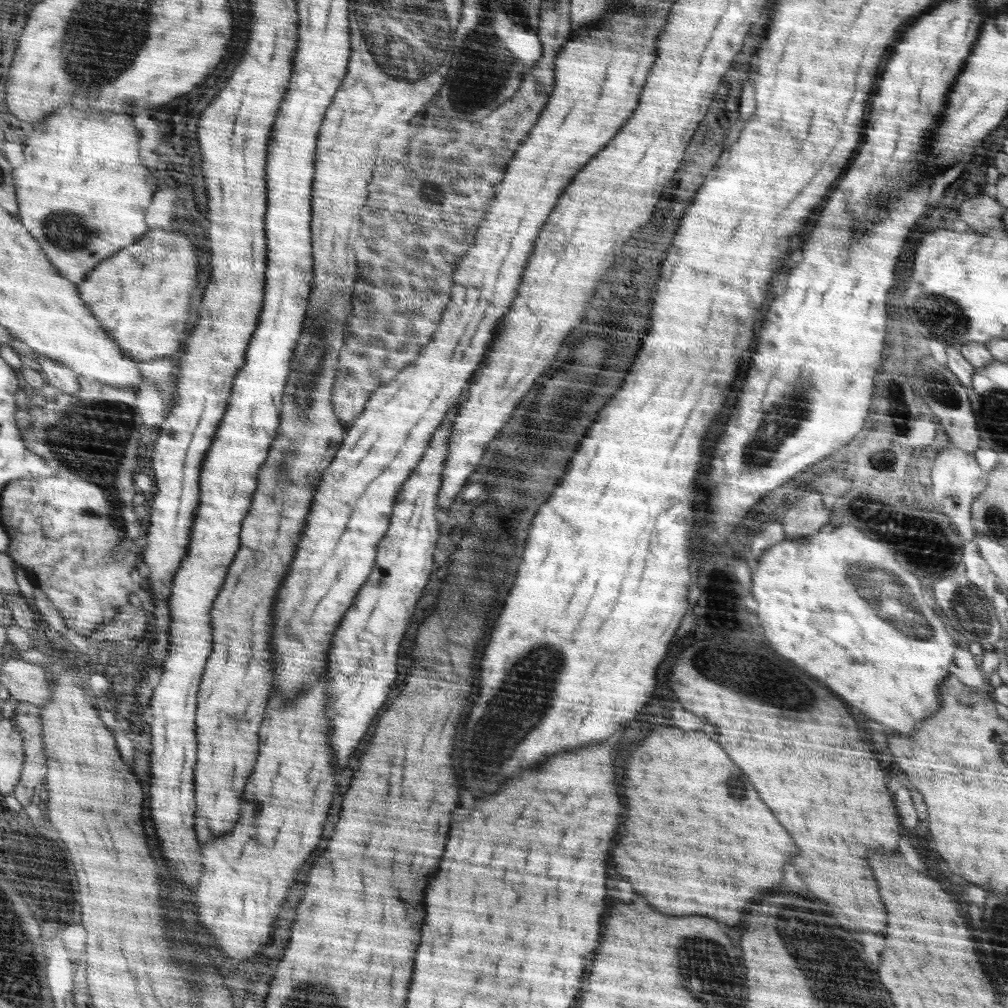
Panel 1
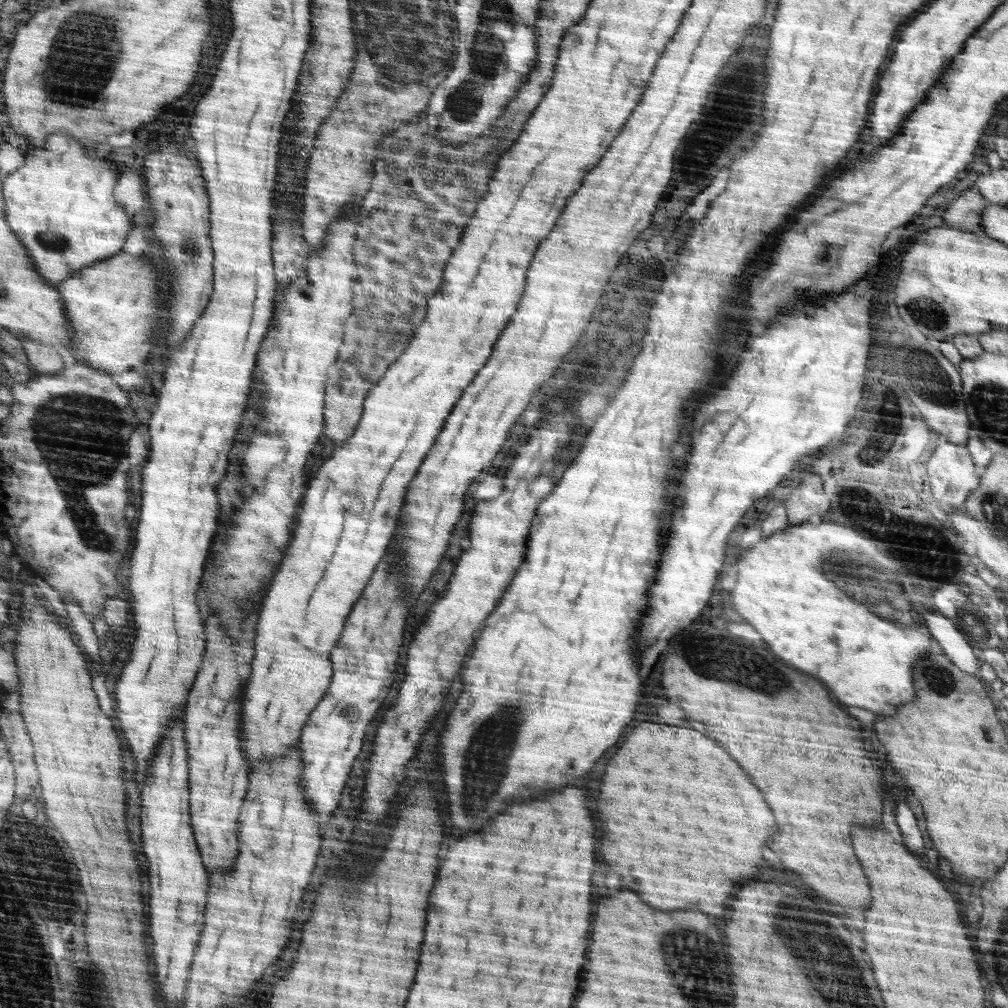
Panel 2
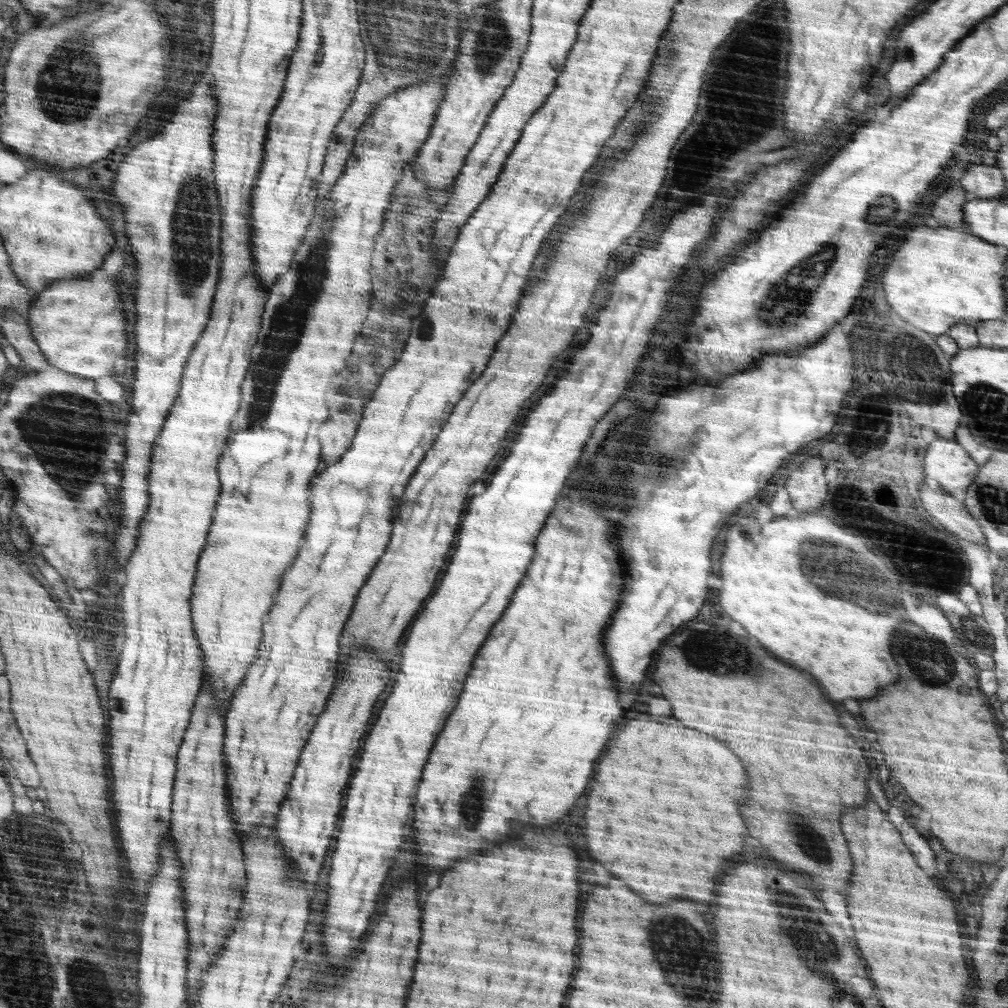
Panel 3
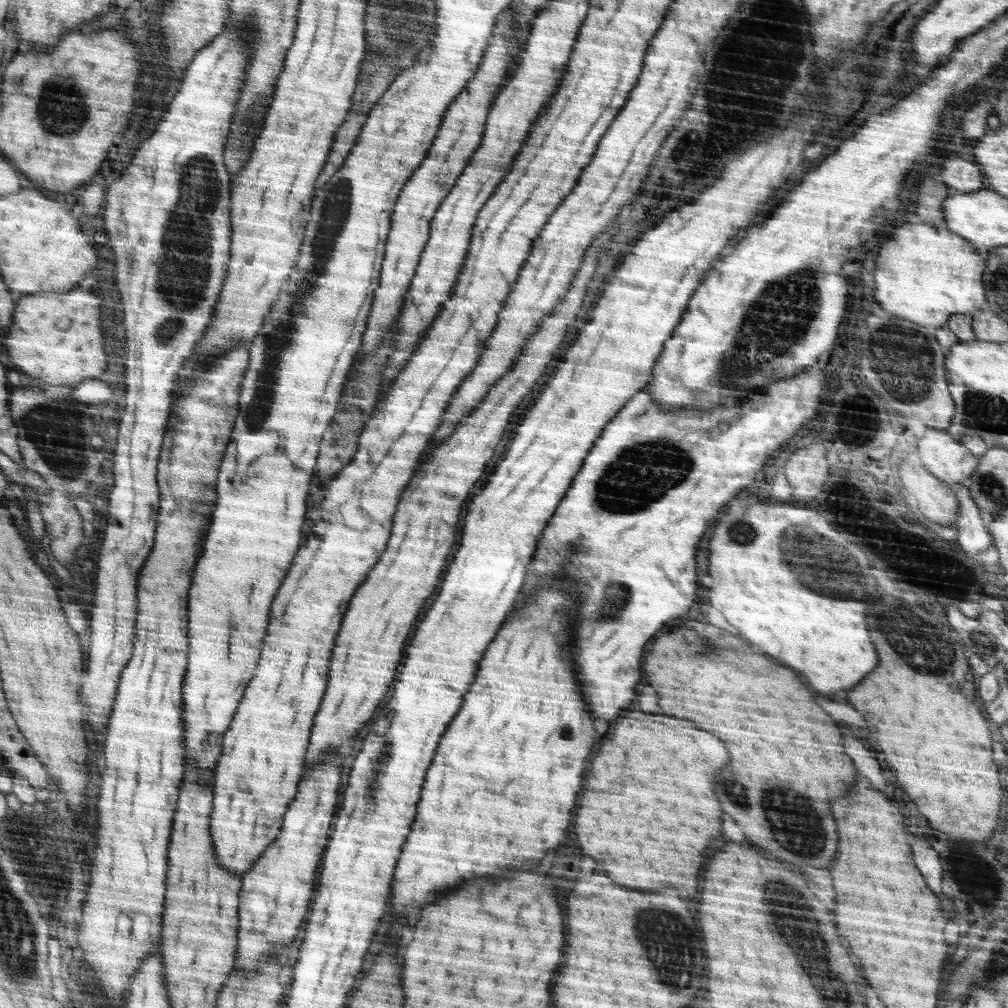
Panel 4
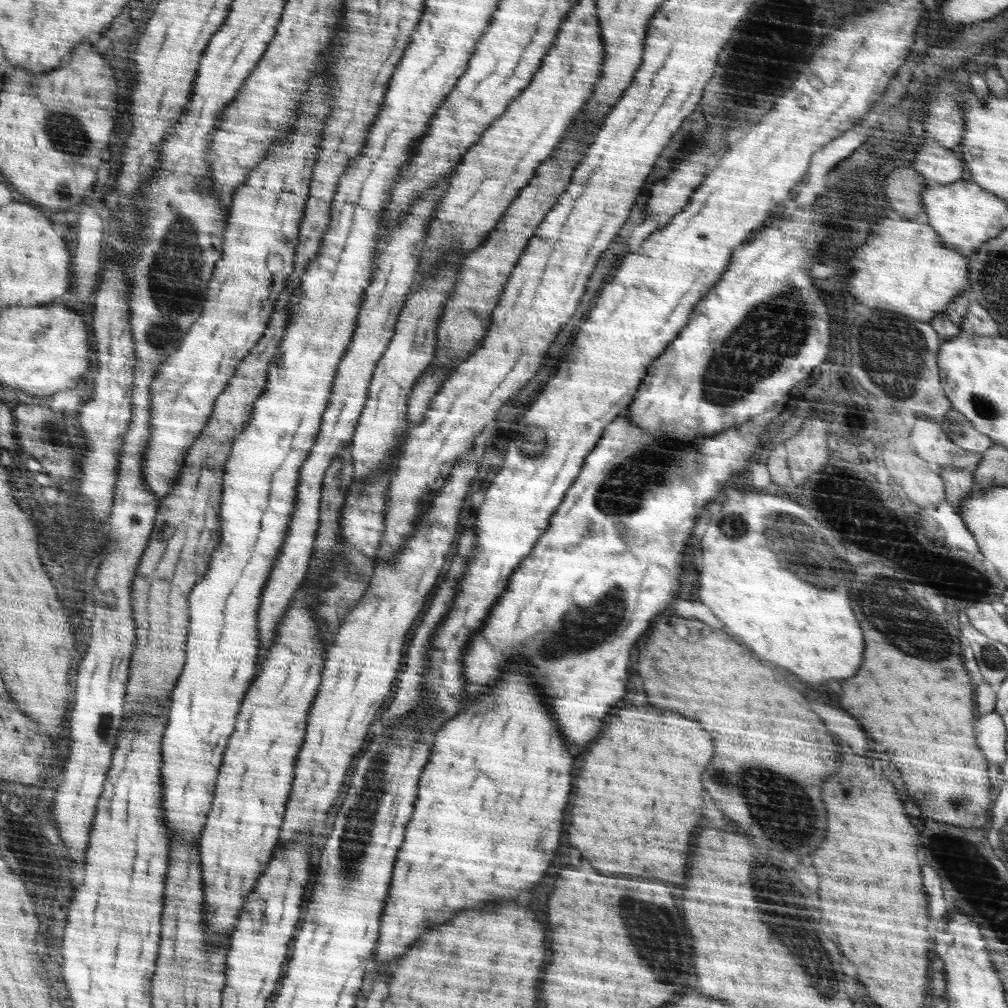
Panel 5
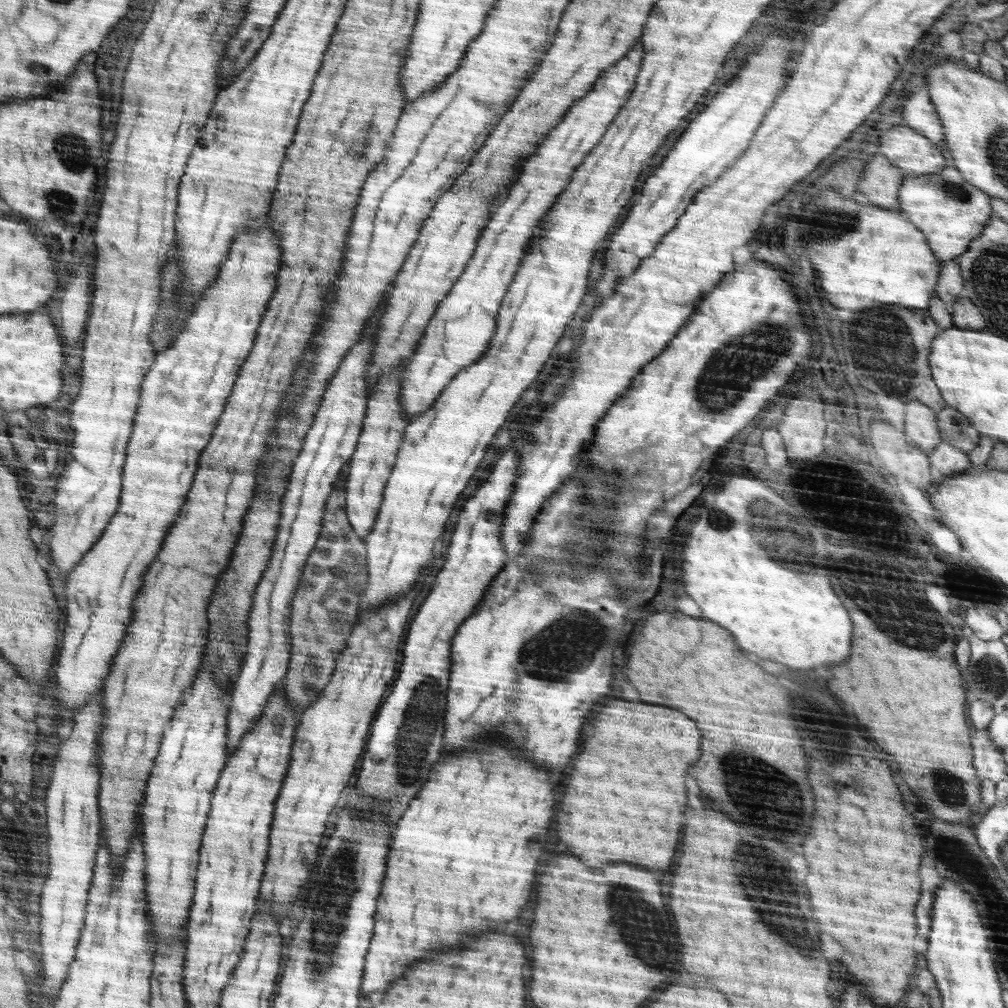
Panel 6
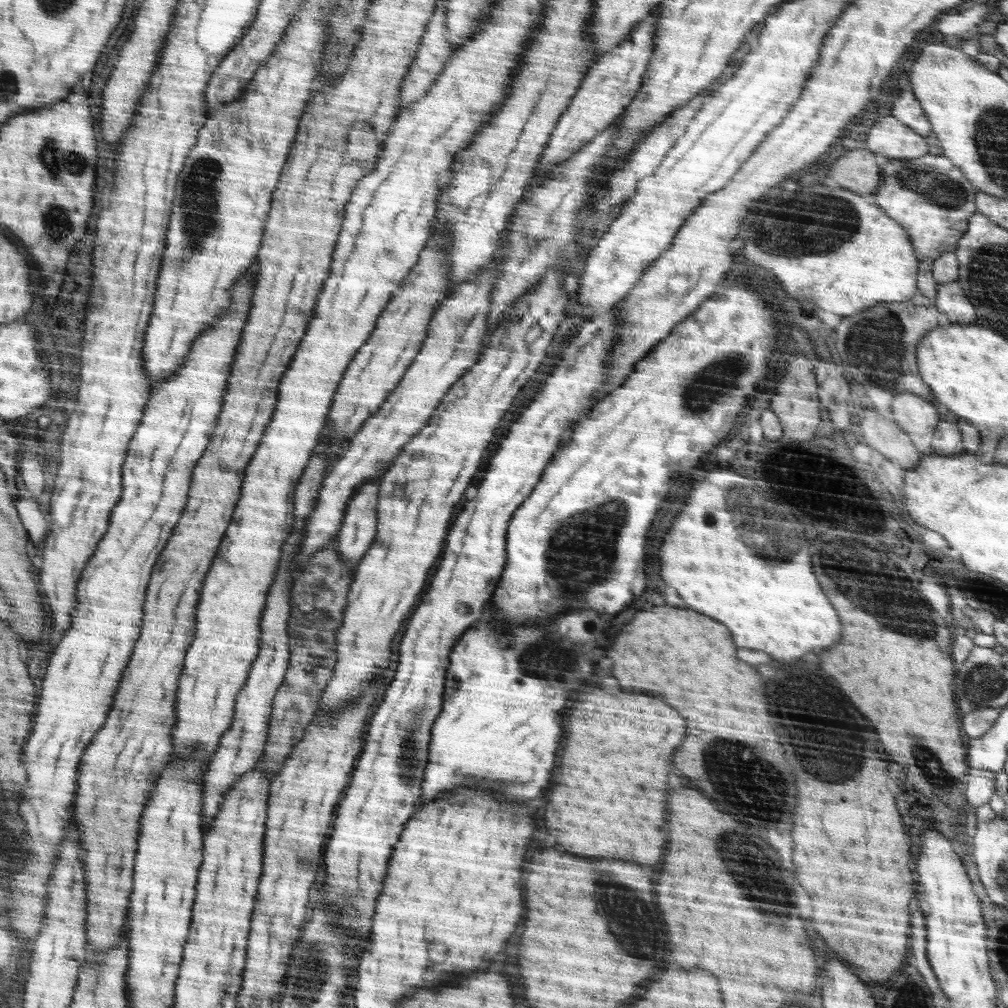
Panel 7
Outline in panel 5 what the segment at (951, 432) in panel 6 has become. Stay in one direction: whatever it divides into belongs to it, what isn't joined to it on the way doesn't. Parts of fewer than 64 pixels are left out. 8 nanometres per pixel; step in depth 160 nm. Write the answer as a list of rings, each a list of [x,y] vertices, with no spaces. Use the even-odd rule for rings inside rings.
[[[950,410],[946,414],[944,422],[940,424],[940,429],[952,438],[956,446],[970,452],[983,453],[994,444],[991,438],[976,432],[970,421],[956,410]]]

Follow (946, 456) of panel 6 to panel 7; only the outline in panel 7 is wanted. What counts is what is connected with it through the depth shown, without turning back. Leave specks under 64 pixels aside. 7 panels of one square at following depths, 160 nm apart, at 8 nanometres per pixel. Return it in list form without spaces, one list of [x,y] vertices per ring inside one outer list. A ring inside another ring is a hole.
[[[939,413],[939,421],[930,444],[932,453],[955,455],[965,450],[956,422],[954,414]]]

